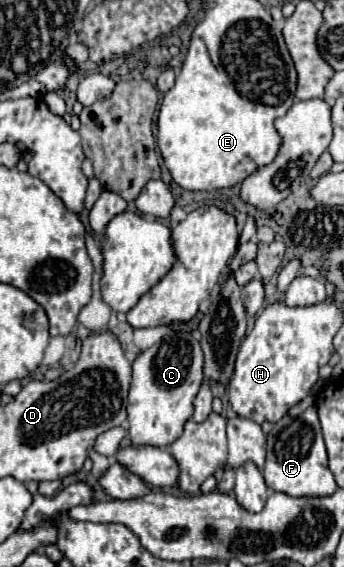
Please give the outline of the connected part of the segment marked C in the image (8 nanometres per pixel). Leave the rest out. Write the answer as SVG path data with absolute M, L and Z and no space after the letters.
M171 332L133 362L129 390L129 434L135 446L167 446L179 438L183 424L191 418L191 404L203 380L203 352L189 332Z

